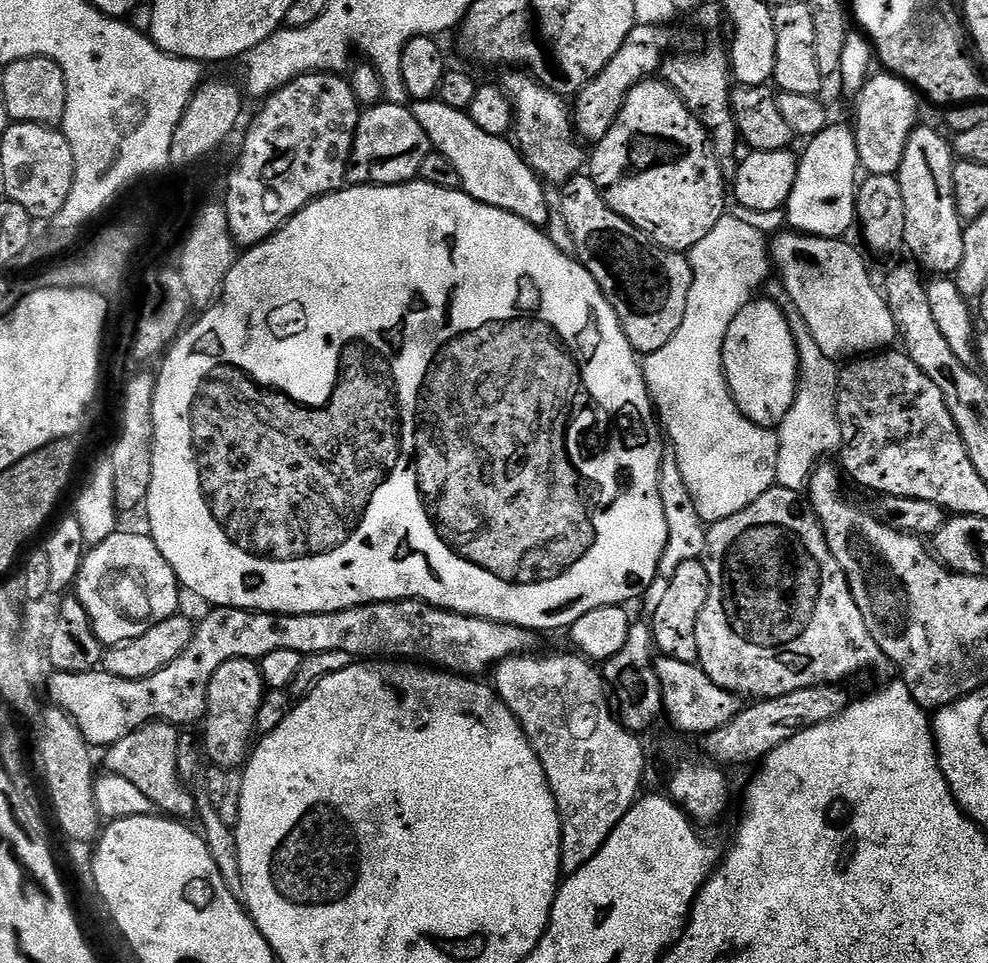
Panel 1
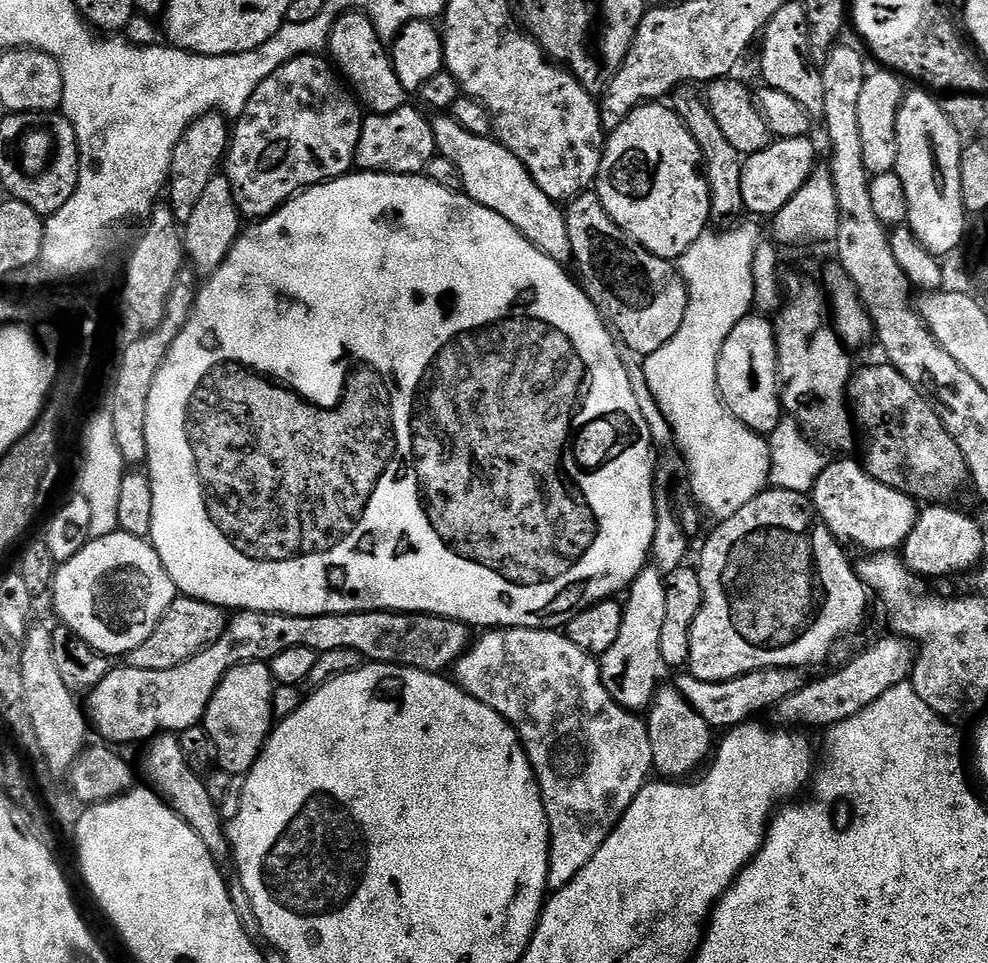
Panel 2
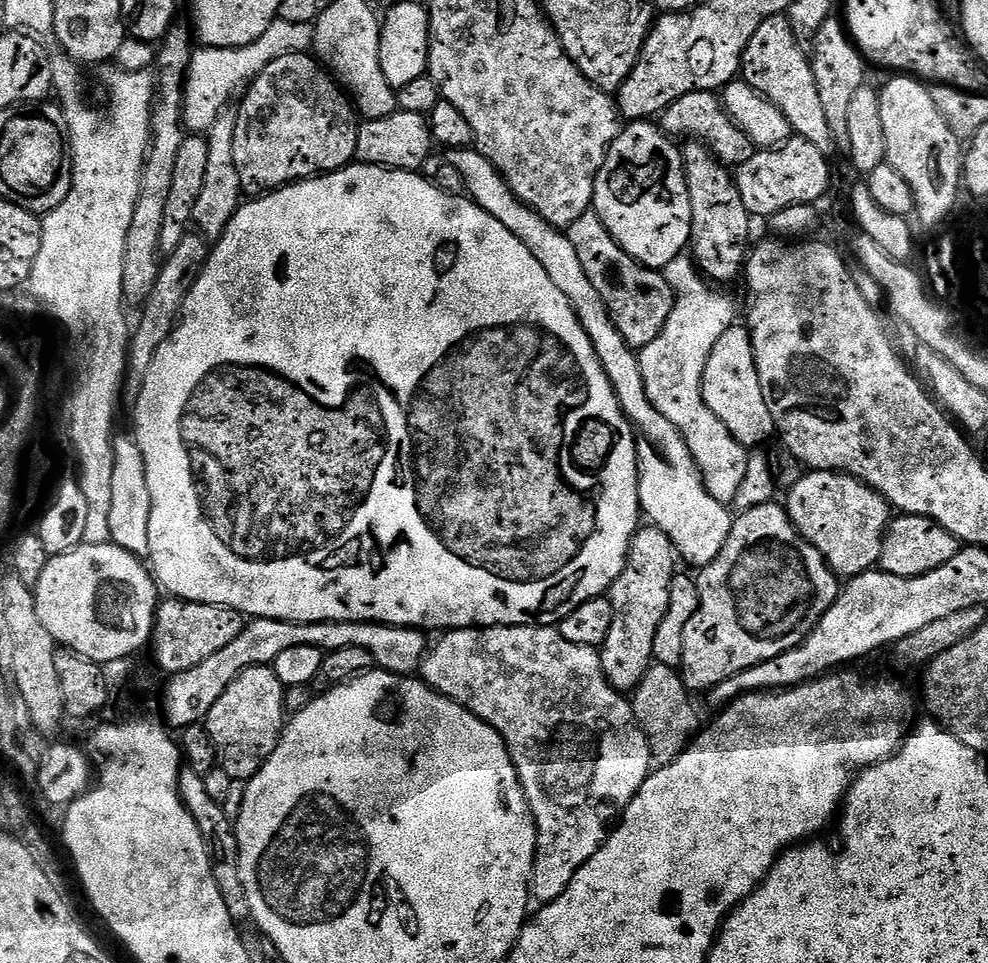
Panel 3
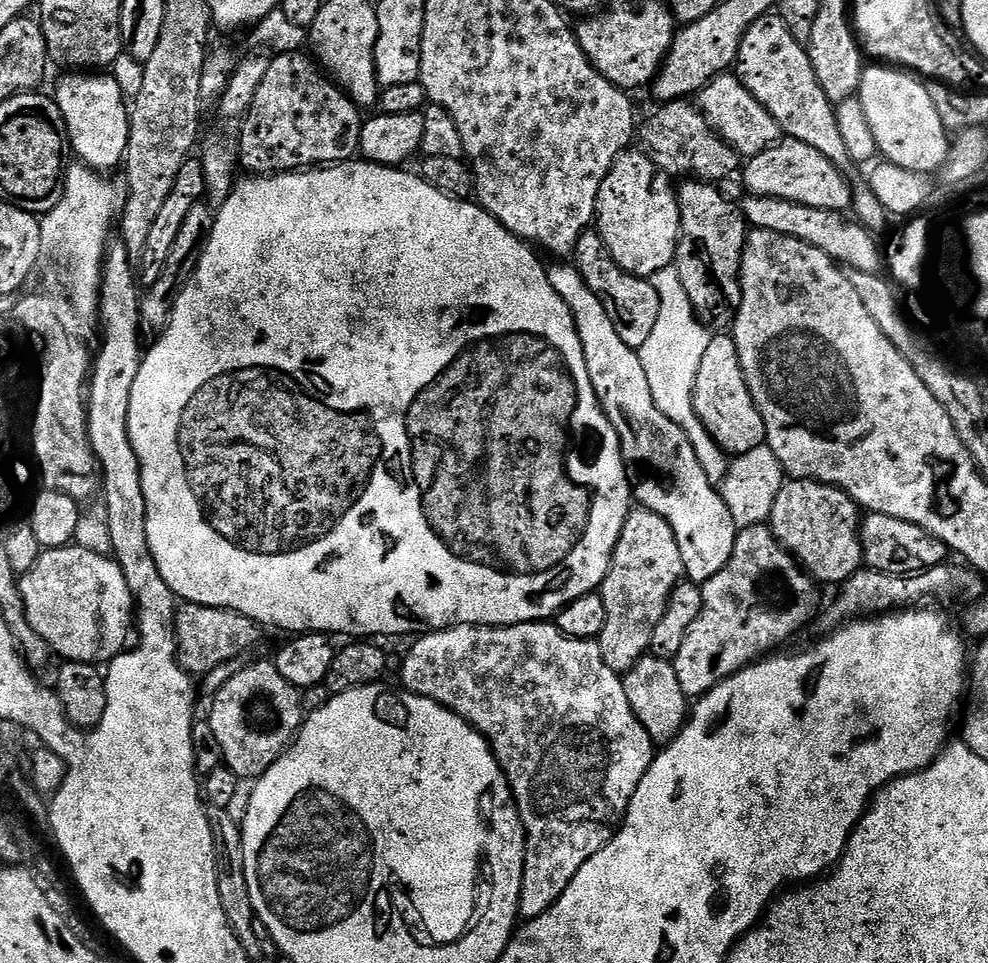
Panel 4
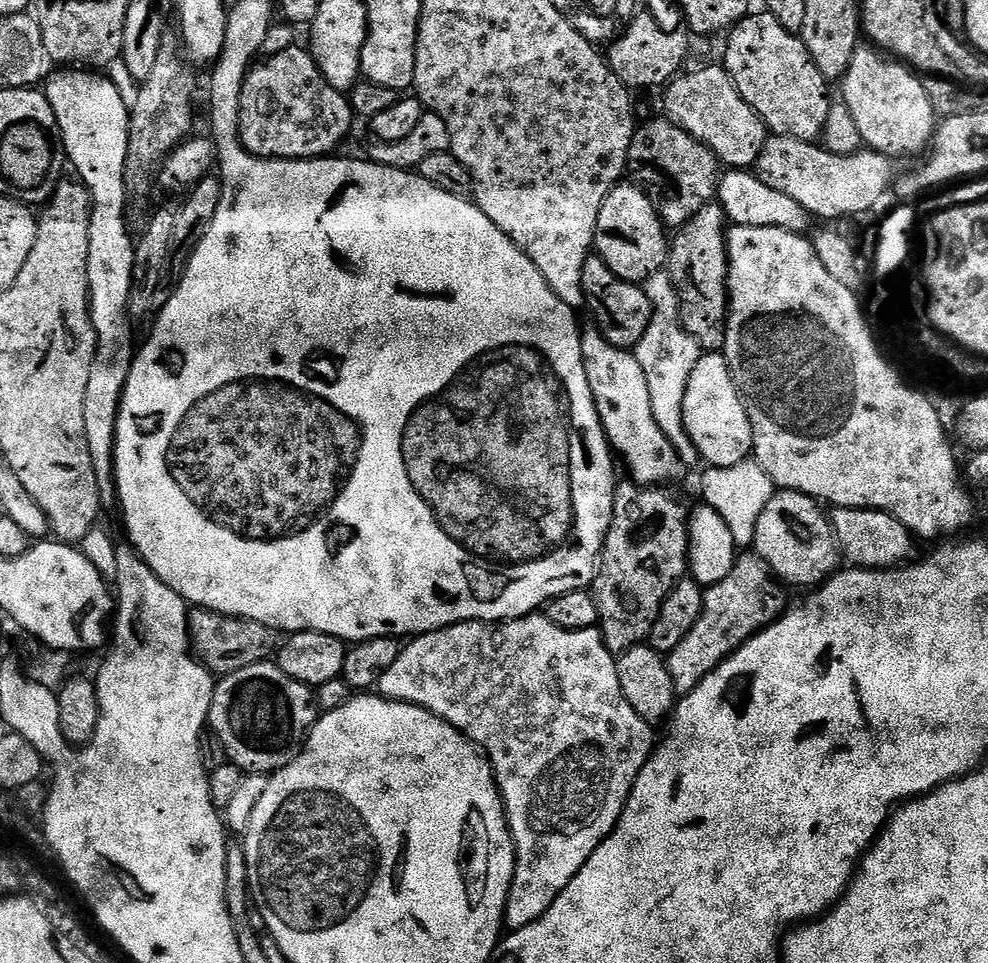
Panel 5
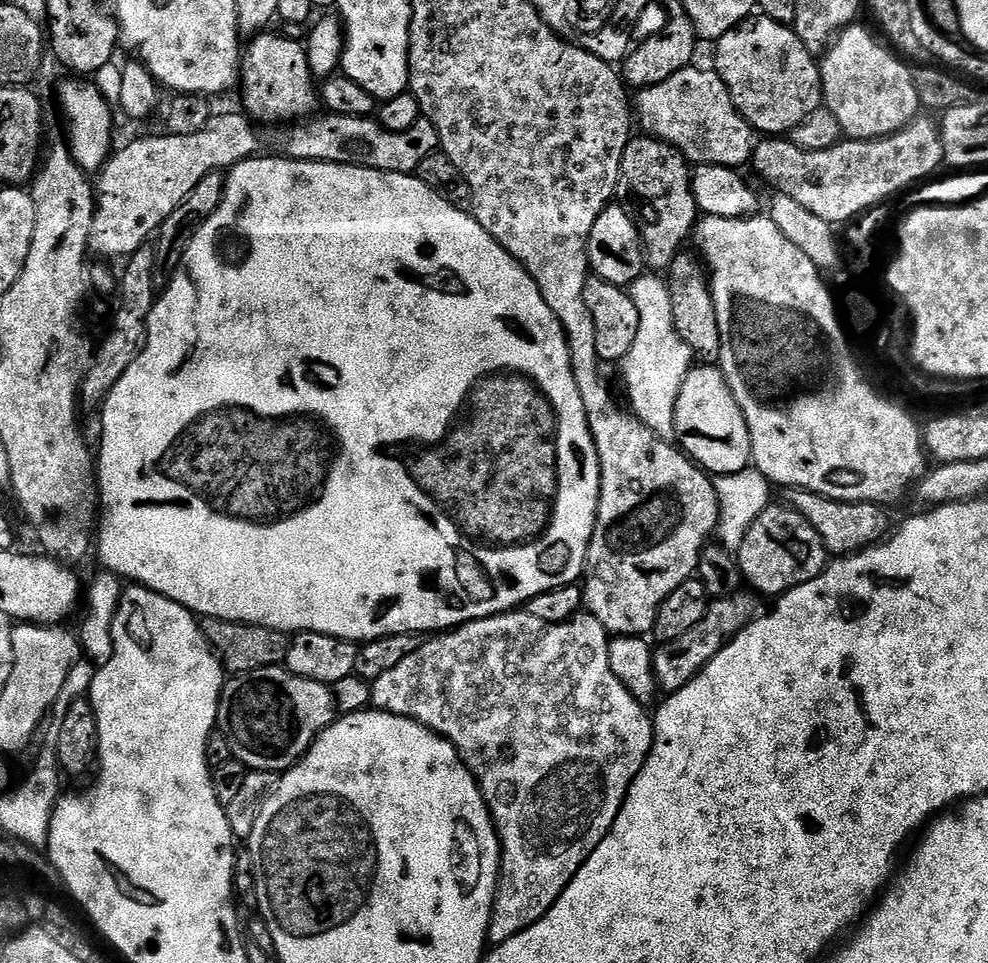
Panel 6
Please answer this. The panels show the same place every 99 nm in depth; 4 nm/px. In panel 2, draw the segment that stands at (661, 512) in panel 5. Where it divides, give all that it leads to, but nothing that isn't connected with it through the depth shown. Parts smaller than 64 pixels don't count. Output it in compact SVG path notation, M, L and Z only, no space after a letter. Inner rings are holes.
M646 566L634 578L634 582L626 589L622 603L622 630L614 646L599 657L600 677L602 686L627 712L643 713L655 697L662 684L660 675L666 672L660 653L662 639L662 622L666 618L666 586L665 575L654 566Z

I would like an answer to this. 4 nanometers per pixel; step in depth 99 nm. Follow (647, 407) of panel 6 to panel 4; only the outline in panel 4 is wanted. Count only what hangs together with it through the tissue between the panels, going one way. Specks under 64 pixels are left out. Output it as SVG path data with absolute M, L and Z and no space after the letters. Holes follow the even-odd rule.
M675 266L658 270L654 278L658 290L658 320L650 330L650 338L639 348L642 370L646 370L646 379L650 381L650 394L654 394L654 402L670 422L674 422L690 440L694 454L706 470L706 474L714 482L720 482L728 472L730 457L714 442L703 422L698 418L694 406L694 382L698 378L698 366L702 366L702 358L706 354L706 346L710 346L713 338L705 325L692 309L686 286L682 286L682 278Z

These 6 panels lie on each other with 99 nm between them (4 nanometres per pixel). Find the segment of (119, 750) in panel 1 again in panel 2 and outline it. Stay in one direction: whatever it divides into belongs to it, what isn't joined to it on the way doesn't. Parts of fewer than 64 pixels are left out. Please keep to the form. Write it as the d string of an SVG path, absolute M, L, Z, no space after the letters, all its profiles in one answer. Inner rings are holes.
M161 733L147 741L145 748L148 749L140 760L140 768L149 780L145 781L160 795L164 803L169 804L186 821L190 830L194 830L194 834L202 838L206 850L210 850L217 862L229 859L232 856L232 845L225 821L220 819L220 809L214 798L210 798L210 790L201 773L190 769L183 741L175 733Z

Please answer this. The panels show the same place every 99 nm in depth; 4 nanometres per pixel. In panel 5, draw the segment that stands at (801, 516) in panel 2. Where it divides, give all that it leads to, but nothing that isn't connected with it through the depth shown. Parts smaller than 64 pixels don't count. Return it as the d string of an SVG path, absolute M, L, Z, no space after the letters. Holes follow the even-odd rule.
M755 554L741 555L722 582L707 585L704 609L698 622L694 622L694 630L690 630L690 634L686 634L686 638L682 638L682 642L666 656L675 691L683 694L694 690L694 686L698 686L698 682L702 682L702 678L706 678L706 674L716 669L727 656L741 648L761 628L773 623L786 608L783 590Z

